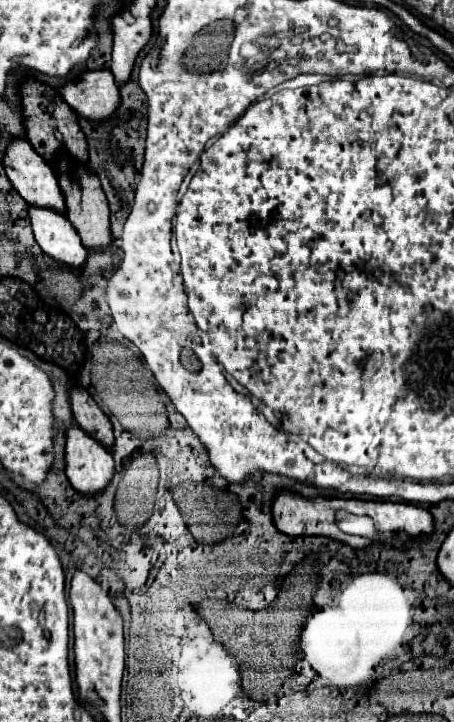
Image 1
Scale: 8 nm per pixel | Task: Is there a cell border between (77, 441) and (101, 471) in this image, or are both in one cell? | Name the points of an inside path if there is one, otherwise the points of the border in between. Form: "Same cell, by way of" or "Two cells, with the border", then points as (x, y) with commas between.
Same cell, by way of (89, 467), (97, 474)

